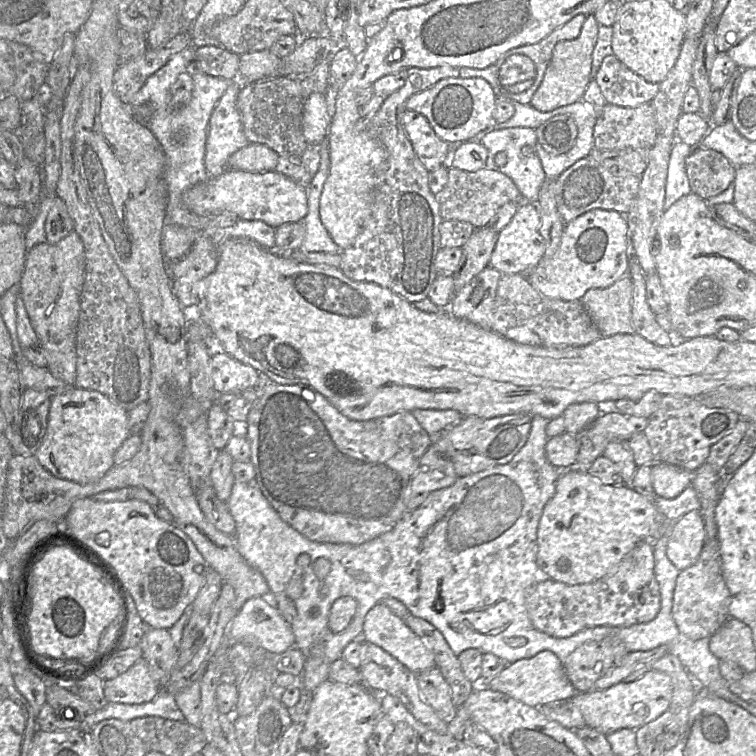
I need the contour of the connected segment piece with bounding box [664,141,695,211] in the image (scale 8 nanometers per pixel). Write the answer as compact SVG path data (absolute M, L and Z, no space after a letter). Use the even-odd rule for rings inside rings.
M676 141L672 147L665 188L665 211L681 197L692 193L686 173L685 159L694 148L681 141Z

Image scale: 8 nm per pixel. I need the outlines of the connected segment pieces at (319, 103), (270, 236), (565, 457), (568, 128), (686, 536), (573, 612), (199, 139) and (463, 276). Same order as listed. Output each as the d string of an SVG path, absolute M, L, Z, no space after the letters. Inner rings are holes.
M314 92L303 103L302 132L309 145L319 145L328 137L332 117L328 92Z
M238 219L232 226L217 231L212 236L215 244L228 238L246 238L269 249L275 246L275 228L260 220Z
M564 432L548 439L545 453L550 464L565 471L574 469L573 466L578 465L576 462L578 449L578 435Z
M556 115L535 129L537 141L552 155L567 153L575 144L578 128L568 115Z
M693 510L672 522L667 556L679 571L683 571L697 562L706 543L704 520L699 511Z
M644 540L607 575L588 584L567 585L548 579L527 590L526 609L533 626L552 637L567 638L599 626L629 627L652 621L661 609L659 584L654 574L653 542Z
M192 44L172 56L164 66L146 80L142 88L130 100L129 106L132 109L143 103L151 102L154 107L153 115L148 122L148 129L156 136L167 157L164 180L167 185L168 203L164 225L176 224L182 227L192 227L202 232L209 218L196 215L188 210L183 204L182 195L190 187L204 182L210 177L204 161L209 120L230 81L234 79L211 76L198 71L193 64L197 48ZM183 72L192 74L192 96L184 109L180 112L172 112L169 107L170 90L179 74Z
M489 225L475 228L470 239L462 247L462 256L458 268L452 275L454 294L459 292L483 269L490 266L490 258L497 238L498 232Z

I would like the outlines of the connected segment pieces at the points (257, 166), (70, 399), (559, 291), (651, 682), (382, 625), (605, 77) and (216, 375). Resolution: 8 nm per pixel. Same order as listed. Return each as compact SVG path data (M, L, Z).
M249 143L233 153L227 161L228 168L249 172L267 172L274 170L279 155L270 147L260 143Z
M69 387L51 397L46 433L34 456L59 479L76 483L95 481L114 466L115 452L130 436L127 420L127 411L102 393Z
M593 209L567 223L557 252L524 274L548 298L581 300L589 289L607 288L627 275L631 254L634 256L626 216L617 211Z
M649 670L643 677L629 683L620 682L606 690L579 692L566 701L577 707L587 727L608 734L620 729L636 730L657 719L671 704L672 680L666 673Z
M383 603L375 605L366 614L362 639L379 646L415 674L436 666L434 655L427 644Z
M614 54L603 59L595 80L606 102L621 107L650 103L659 91L659 84L647 82Z
M224 351L211 355L210 369L216 394L258 388L264 382L263 376L256 369L236 360Z

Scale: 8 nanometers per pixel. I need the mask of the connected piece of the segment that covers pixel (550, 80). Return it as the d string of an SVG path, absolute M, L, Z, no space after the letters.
M587 15L580 35L577 38L560 41L556 44L544 78L530 102L536 110L550 112L559 107L582 100L585 90L592 79L592 56L598 39L598 31L599 24L595 16Z

